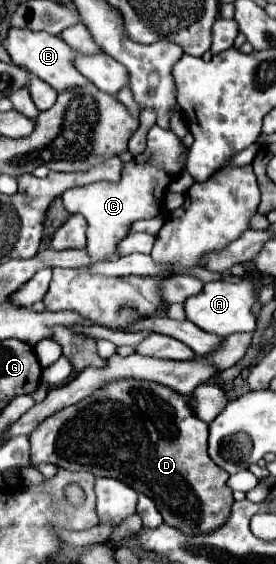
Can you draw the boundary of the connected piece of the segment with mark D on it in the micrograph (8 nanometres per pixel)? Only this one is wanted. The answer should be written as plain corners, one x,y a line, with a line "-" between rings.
110,382
110,386
102,386
102,390
96,390
90,398
84,398
40,422
30,434
30,444
30,456
36,464
50,462
66,470
74,466
74,472
84,470
94,476
108,476
126,482
156,502
166,524
180,528
186,534
206,534
216,530
226,522
234,502
232,490
226,484
230,474
216,466
208,456
208,424
186,406
184,394
174,394
174,390
158,386
156,382

